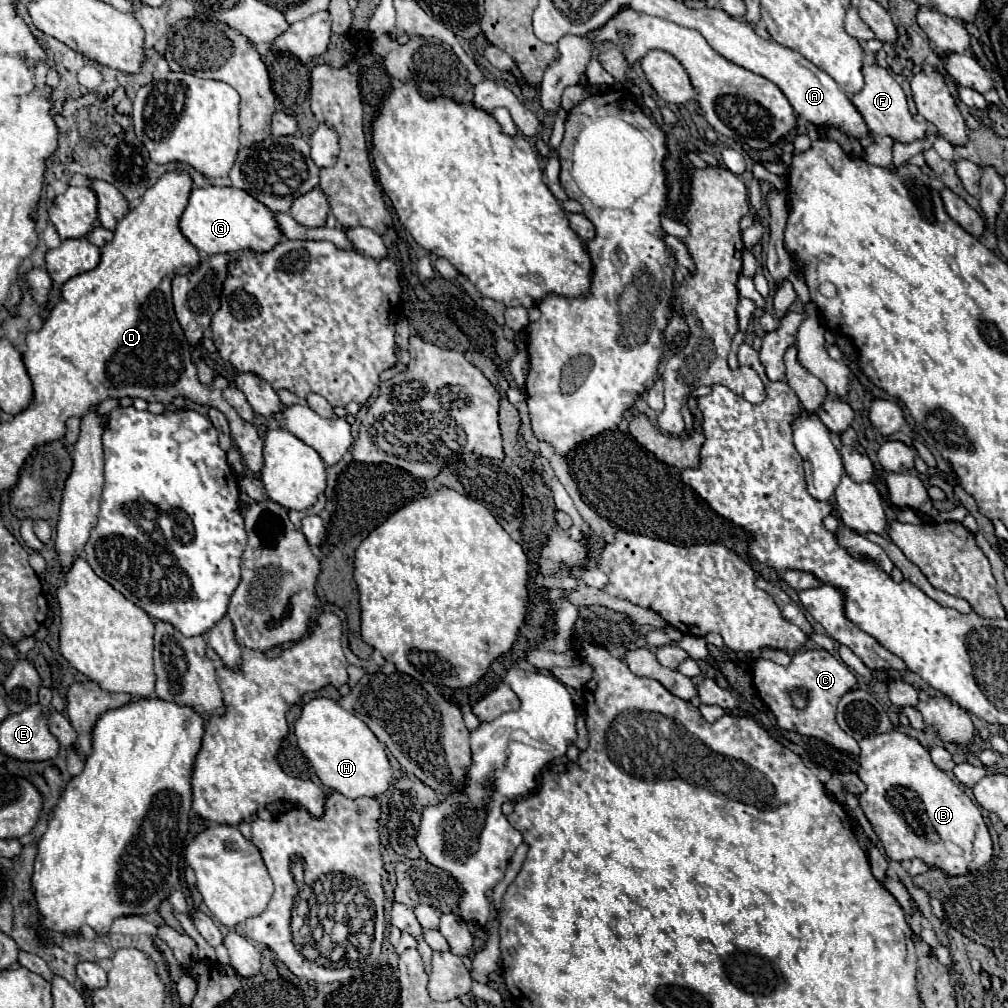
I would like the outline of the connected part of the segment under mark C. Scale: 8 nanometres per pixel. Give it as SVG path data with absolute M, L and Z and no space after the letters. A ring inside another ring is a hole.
M805 650L803 654L791 656L789 666L779 666L771 660L757 658L753 662L753 682L755 682L755 688L757 688L759 696L763 698L763 702L777 716L777 722L781 728L819 738L819 740L835 746L838 750L859 756L858 742L839 728L839 724L835 720L837 702L841 700L841 696L845 692L857 688L857 680L853 676L853 672L841 660L837 660L833 654L829 654L827 650ZM793 690L807 692L807 706L803 710L793 706L793 698L791 698Z

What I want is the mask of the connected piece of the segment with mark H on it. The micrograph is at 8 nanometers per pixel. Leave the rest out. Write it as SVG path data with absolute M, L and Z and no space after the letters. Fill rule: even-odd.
M315 698L307 702L303 706L301 718L295 724L295 736L319 780L347 798L377 798L393 782L393 768L389 764L385 746L363 720L343 710L333 700Z

